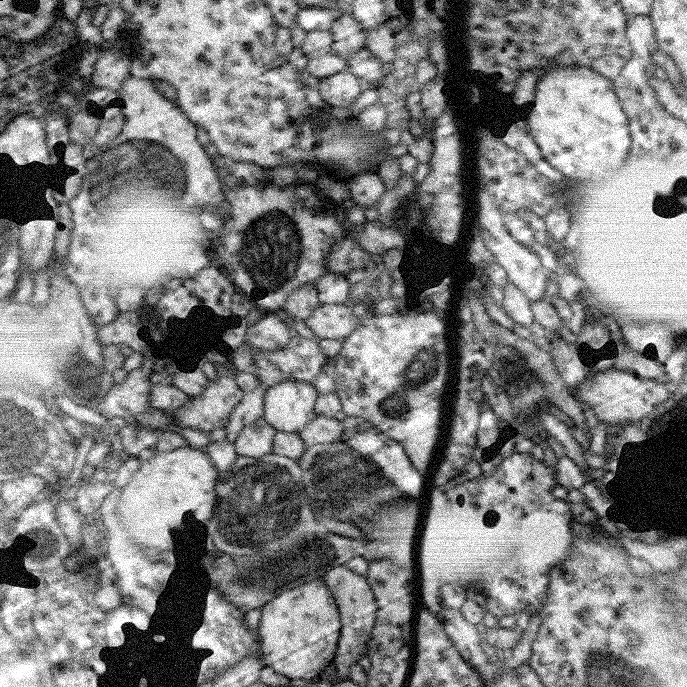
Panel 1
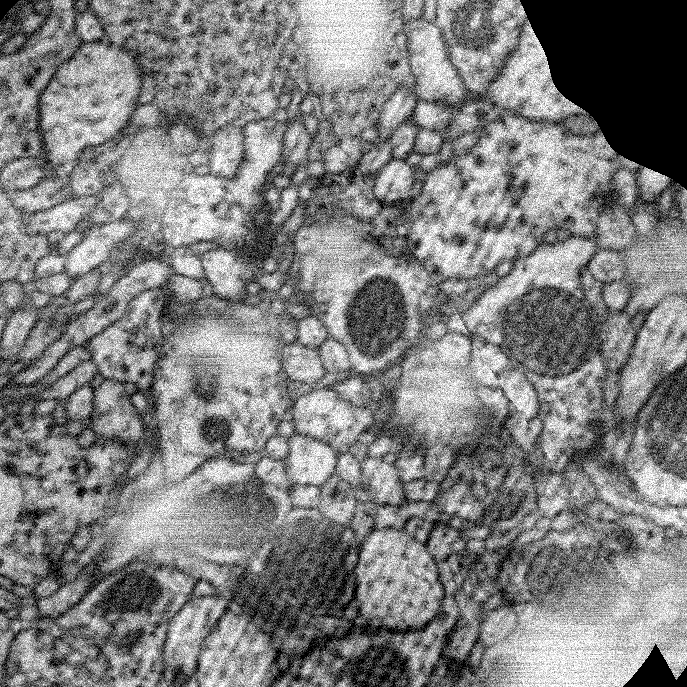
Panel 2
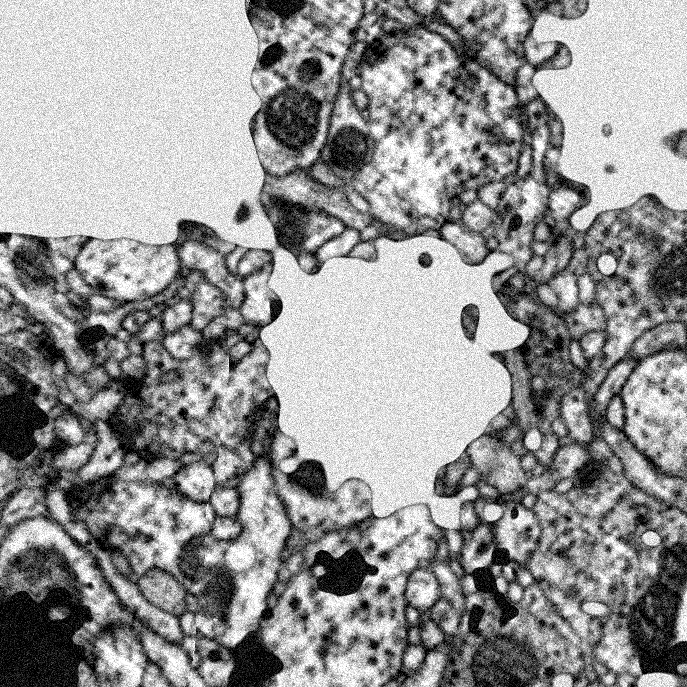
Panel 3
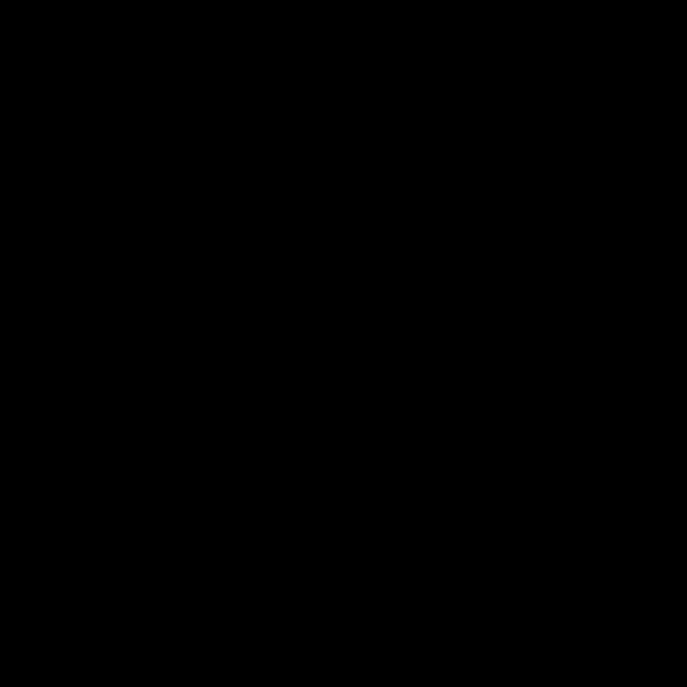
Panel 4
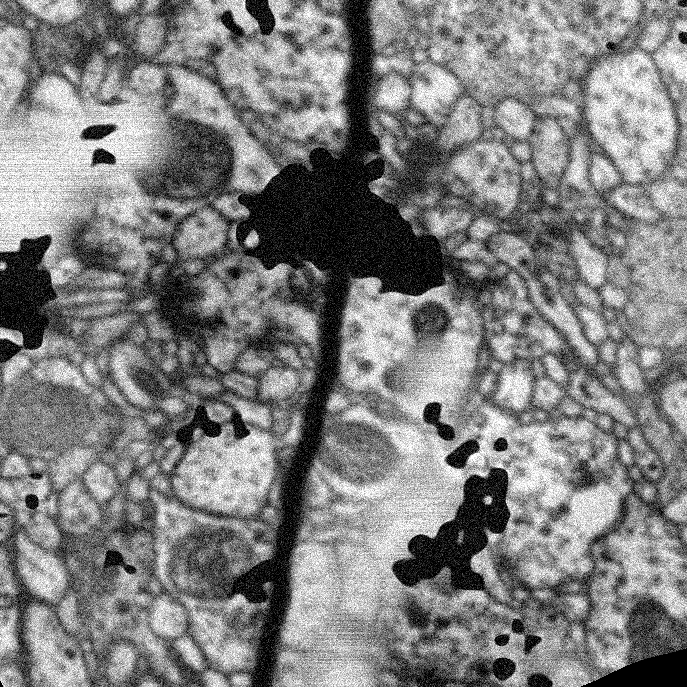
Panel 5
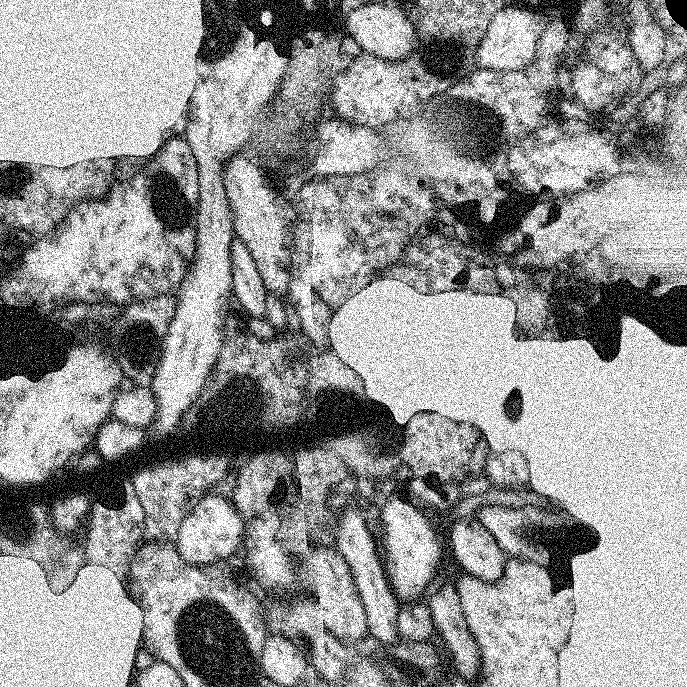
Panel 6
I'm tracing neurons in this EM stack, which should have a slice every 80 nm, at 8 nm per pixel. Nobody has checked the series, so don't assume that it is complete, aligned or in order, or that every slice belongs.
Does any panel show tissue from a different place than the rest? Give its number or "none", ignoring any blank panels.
6

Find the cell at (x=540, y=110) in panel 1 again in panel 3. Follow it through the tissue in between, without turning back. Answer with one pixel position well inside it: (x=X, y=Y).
(x=665, y=406)

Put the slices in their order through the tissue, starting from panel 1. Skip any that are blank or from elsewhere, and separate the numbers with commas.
1, 2, 5, 3

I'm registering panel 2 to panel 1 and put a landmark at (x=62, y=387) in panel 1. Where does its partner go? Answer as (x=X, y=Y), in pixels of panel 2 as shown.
(x=532, y=511)

